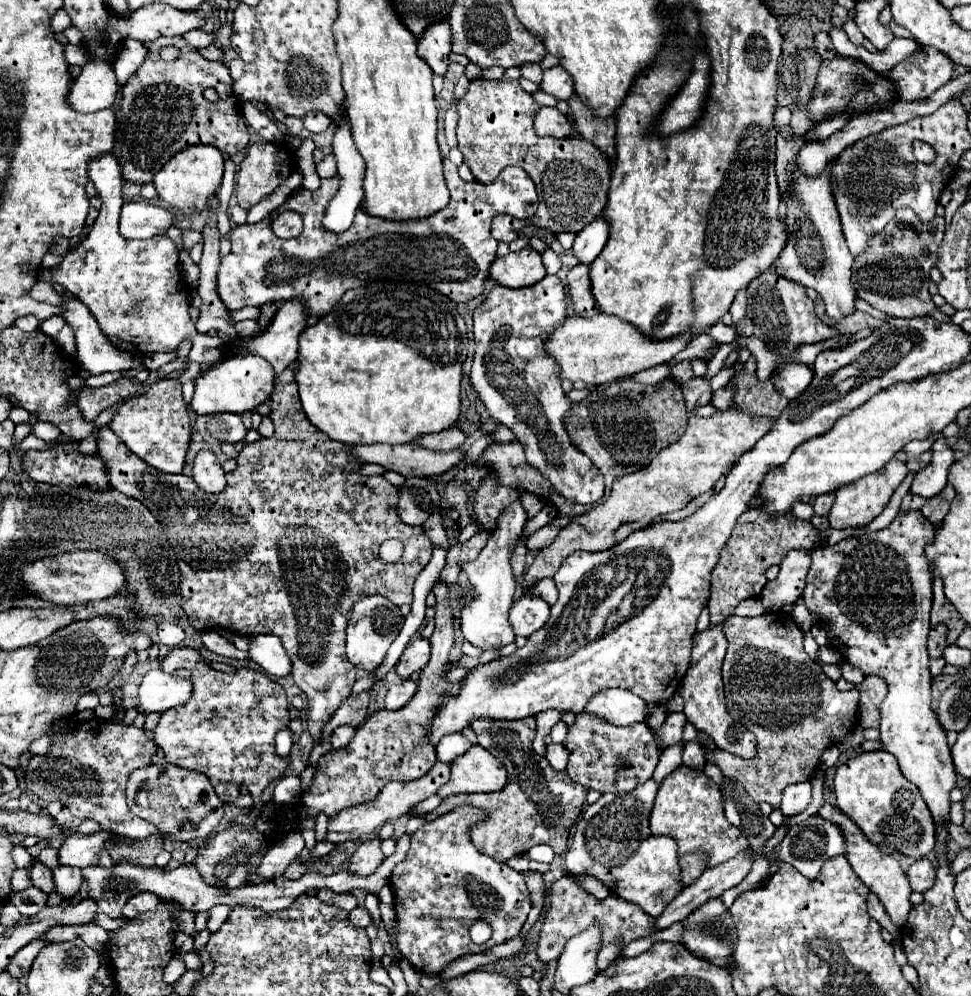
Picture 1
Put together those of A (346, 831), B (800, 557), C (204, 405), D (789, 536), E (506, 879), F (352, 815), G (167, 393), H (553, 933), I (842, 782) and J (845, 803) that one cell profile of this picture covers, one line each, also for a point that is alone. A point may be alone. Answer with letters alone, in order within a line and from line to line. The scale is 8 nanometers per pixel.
A F
B
C
D
E
G
H
I J

